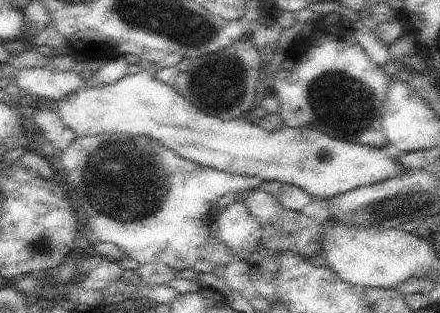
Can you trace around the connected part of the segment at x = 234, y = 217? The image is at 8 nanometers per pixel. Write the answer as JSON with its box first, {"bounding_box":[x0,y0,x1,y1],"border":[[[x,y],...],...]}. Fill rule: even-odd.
{"bounding_box":[214,196,261,260],"border":[[[240,196],[222,210],[214,229],[240,260],[250,260],[260,243],[261,225]]]}

